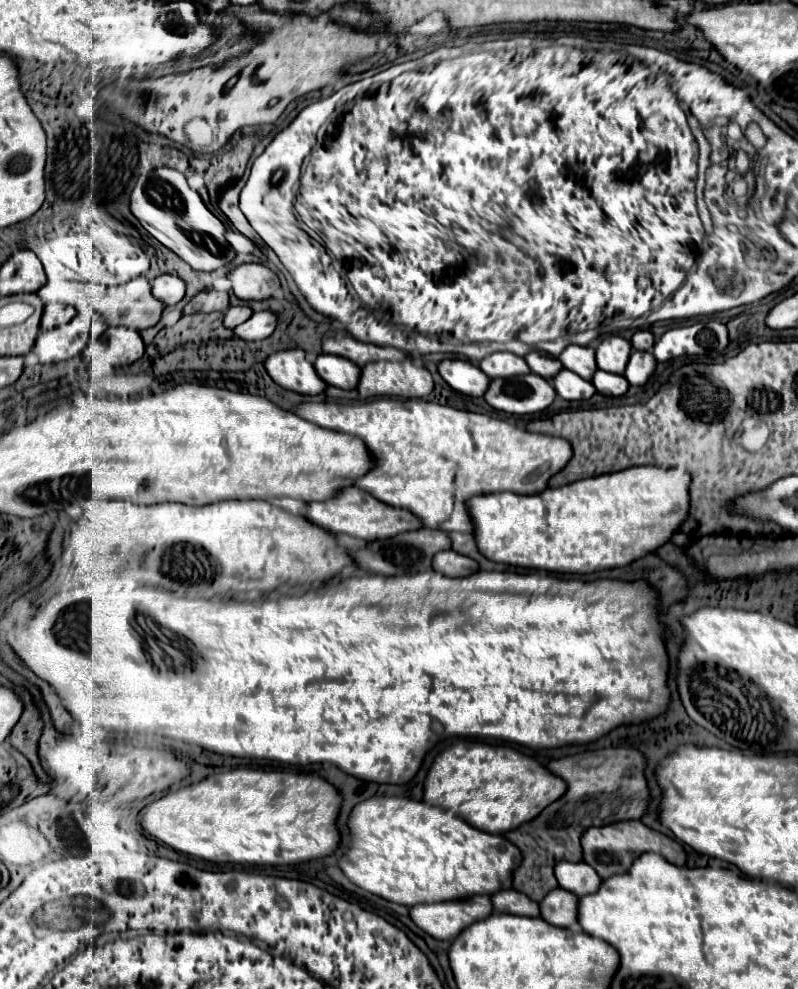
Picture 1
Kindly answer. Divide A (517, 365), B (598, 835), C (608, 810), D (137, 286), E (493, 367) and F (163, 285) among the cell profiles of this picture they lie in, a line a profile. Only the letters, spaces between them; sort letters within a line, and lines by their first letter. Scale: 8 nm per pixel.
A E
B
C
D
F

